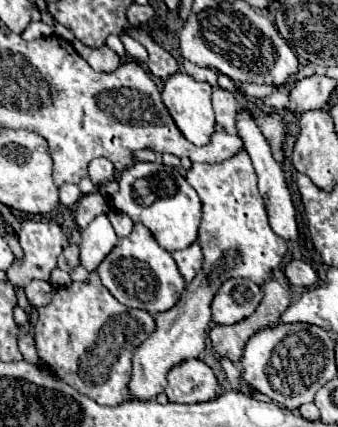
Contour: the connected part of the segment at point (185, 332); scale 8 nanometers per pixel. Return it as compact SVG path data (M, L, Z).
M246 151L242 155L236 155L234 159L228 159L226 163L210 165L210 163L194 163L192 169L186 173L188 183L196 189L200 201L202 201L202 223L198 229L198 243L202 243L204 251L204 267L200 273L194 277L192 283L186 285L186 289L180 295L180 301L164 311L154 315L156 329L132 351L132 381L130 381L130 391L134 391L136 399L154 399L158 393L162 393L168 385L166 377L172 367L188 361L188 359L202 359L204 349L206 349L206 335L208 327L212 323L212 299L220 285L226 279L232 277L246 277L252 279L254 283L262 285L274 267L278 267L284 261L284 255L288 251L288 245L282 237L274 235L274 231L268 225L268 215L264 209L264 201L258 195L258 185L256 185L256 175L254 167L250 163L250 157Z

